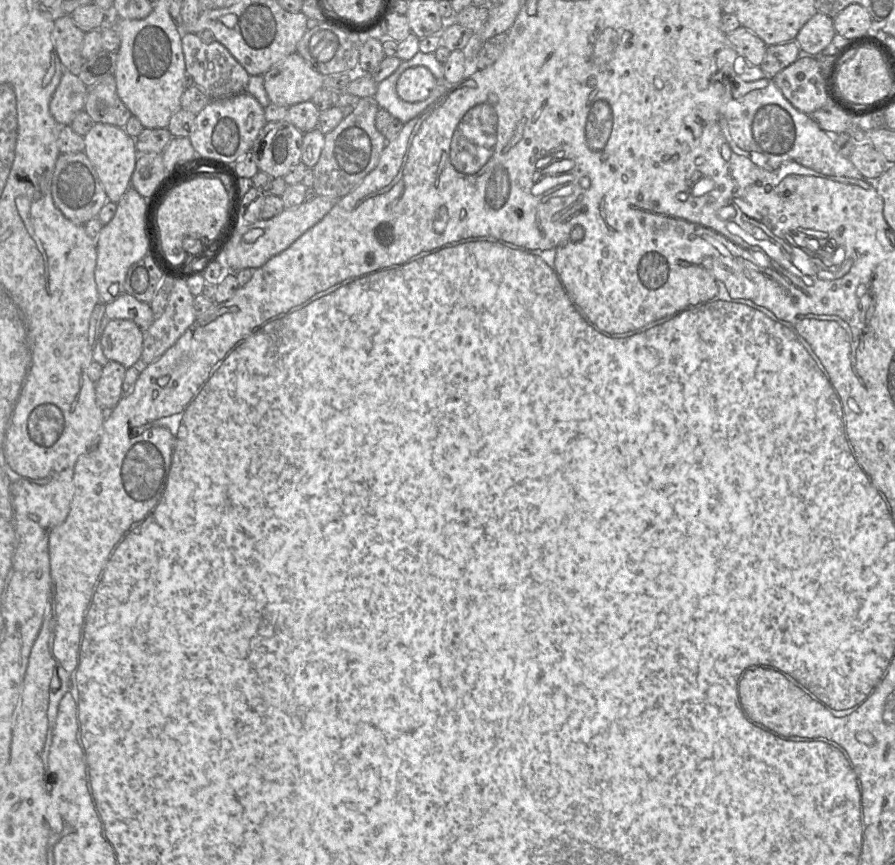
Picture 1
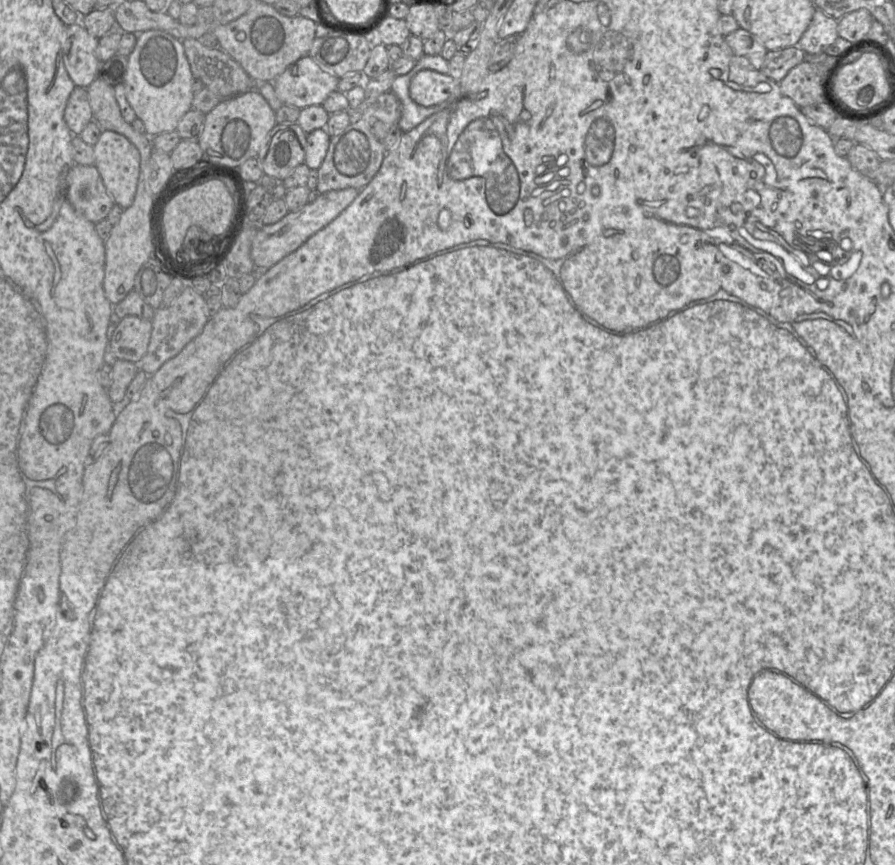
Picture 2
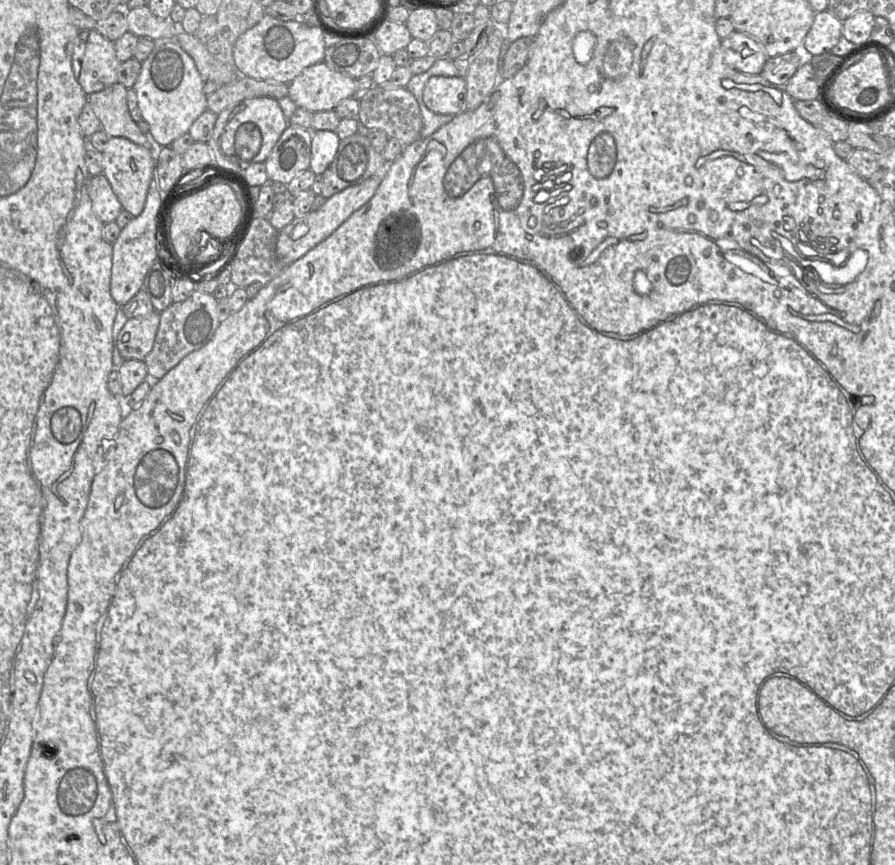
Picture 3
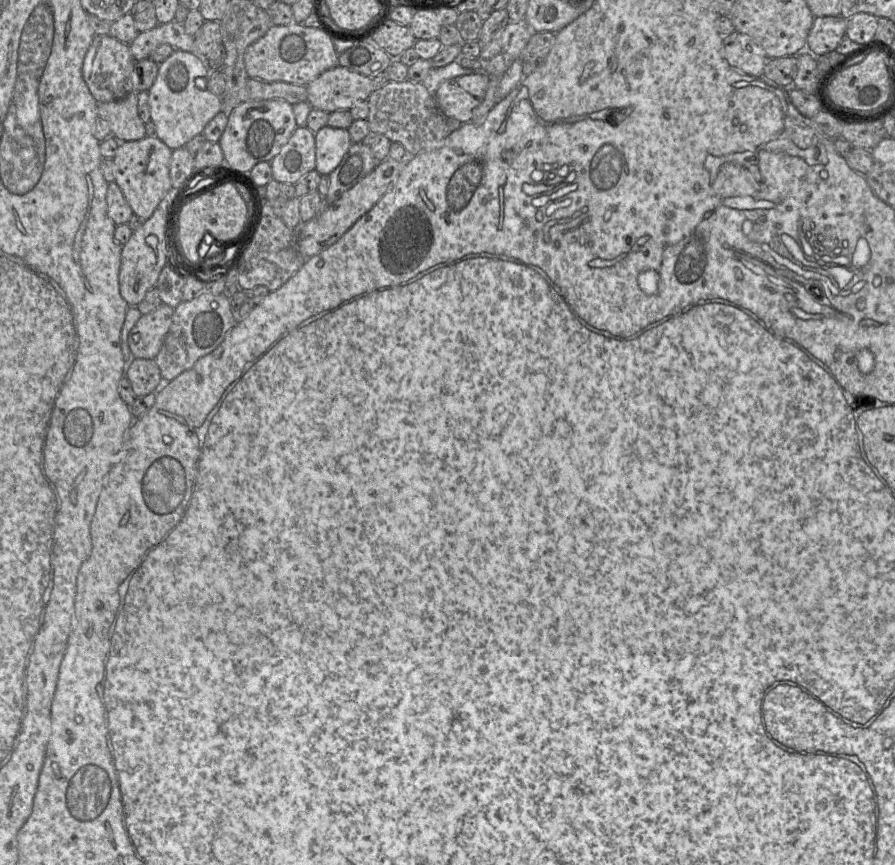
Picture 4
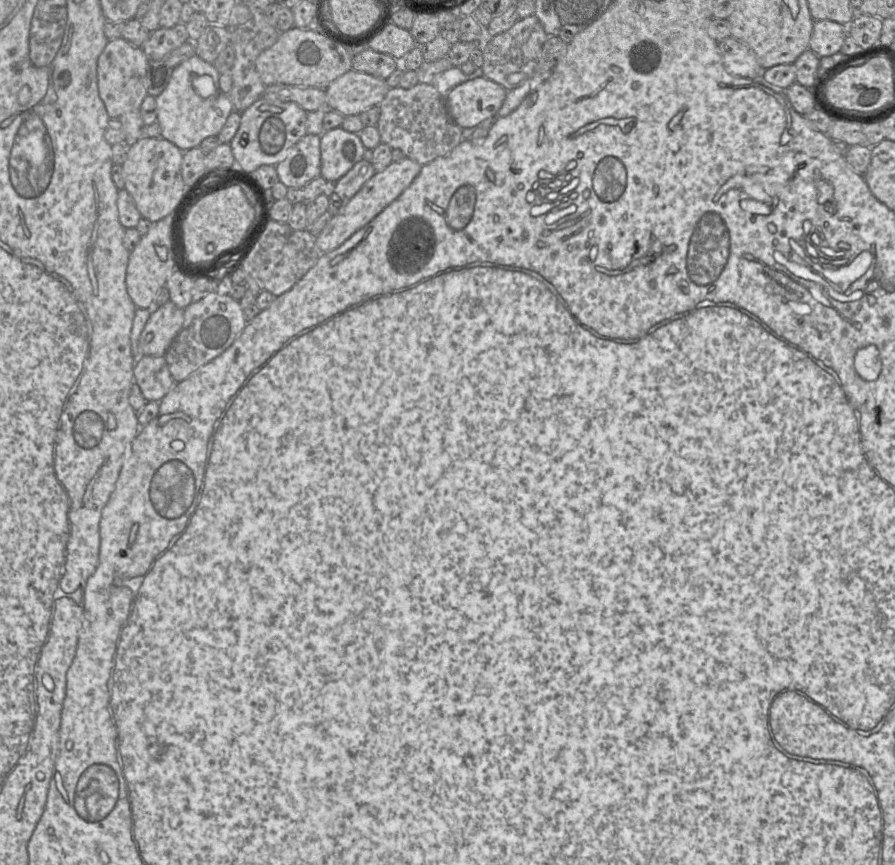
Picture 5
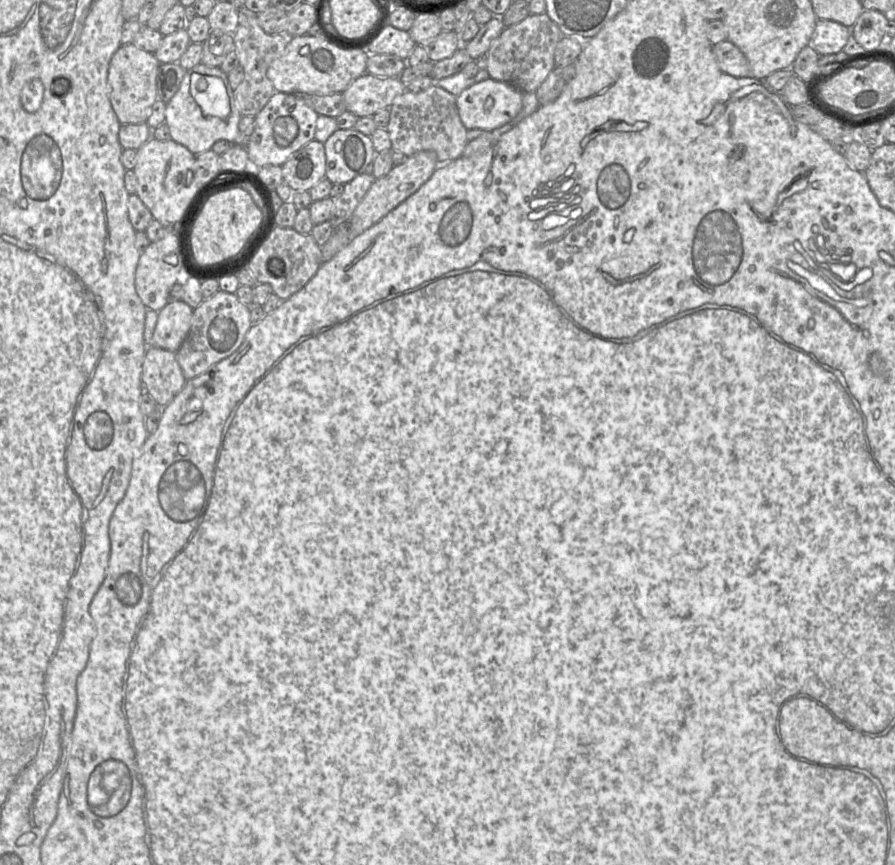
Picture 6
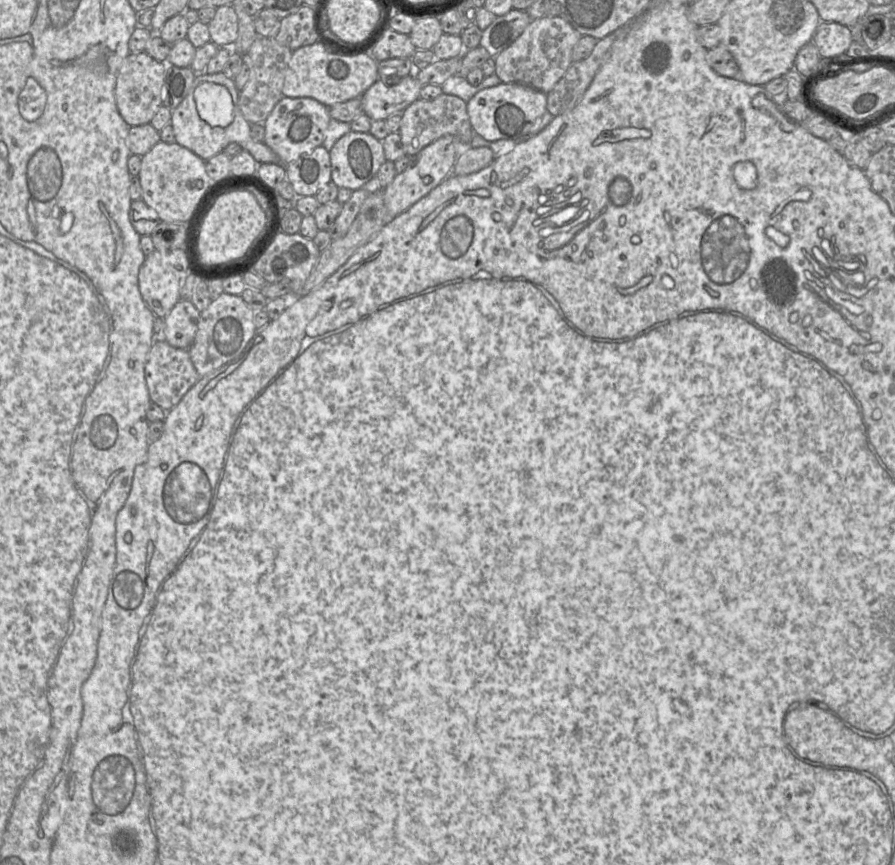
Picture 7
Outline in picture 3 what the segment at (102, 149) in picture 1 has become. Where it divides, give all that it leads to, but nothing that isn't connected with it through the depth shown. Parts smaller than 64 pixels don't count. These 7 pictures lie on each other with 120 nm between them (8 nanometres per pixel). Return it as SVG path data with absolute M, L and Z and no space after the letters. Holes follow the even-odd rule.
M111 137L103 156L103 173L108 179L123 209L134 217L144 209L148 190L155 171L155 150L140 146L123 137Z

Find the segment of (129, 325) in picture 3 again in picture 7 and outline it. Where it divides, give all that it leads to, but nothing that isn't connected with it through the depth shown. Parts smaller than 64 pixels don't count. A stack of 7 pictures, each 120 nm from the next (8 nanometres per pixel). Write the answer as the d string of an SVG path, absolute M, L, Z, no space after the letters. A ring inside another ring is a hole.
M180 299L163 319L162 339L172 347L188 349L195 338L199 316L191 301Z

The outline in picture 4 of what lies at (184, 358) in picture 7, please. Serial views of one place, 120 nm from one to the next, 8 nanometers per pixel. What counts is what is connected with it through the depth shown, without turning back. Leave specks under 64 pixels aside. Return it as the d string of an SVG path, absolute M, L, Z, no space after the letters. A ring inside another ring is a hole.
M132 359L126 366L125 376L136 397L156 392L163 384L160 369L154 359Z

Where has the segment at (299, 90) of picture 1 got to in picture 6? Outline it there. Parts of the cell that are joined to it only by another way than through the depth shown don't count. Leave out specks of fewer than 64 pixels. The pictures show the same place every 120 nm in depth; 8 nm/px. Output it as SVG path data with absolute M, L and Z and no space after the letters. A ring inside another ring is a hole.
M365 73L354 80L342 93L346 108L358 117L373 116L384 108L390 108L394 99L406 91L399 77L378 77Z

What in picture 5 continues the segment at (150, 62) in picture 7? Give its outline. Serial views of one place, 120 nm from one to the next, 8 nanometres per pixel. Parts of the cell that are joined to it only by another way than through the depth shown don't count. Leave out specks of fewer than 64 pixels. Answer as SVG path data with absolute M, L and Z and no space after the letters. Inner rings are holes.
M123 38L109 40L97 62L98 90L110 118L140 110L146 89L146 72L149 60L141 47L133 46Z

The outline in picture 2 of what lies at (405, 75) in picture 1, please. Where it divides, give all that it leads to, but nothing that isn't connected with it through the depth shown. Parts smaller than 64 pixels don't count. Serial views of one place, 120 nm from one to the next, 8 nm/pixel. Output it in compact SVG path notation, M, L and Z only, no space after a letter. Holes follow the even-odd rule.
M421 70L411 80L409 95L418 105L433 107L446 105L454 100L466 96L462 93L460 80L452 76L433 70Z

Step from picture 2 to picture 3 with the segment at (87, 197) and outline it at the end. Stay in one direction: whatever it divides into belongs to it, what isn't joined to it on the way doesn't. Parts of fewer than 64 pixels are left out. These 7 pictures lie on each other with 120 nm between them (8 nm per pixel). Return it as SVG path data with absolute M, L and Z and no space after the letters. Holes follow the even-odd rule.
M104 174L90 177L88 195L100 221L104 224L115 222L123 207Z

